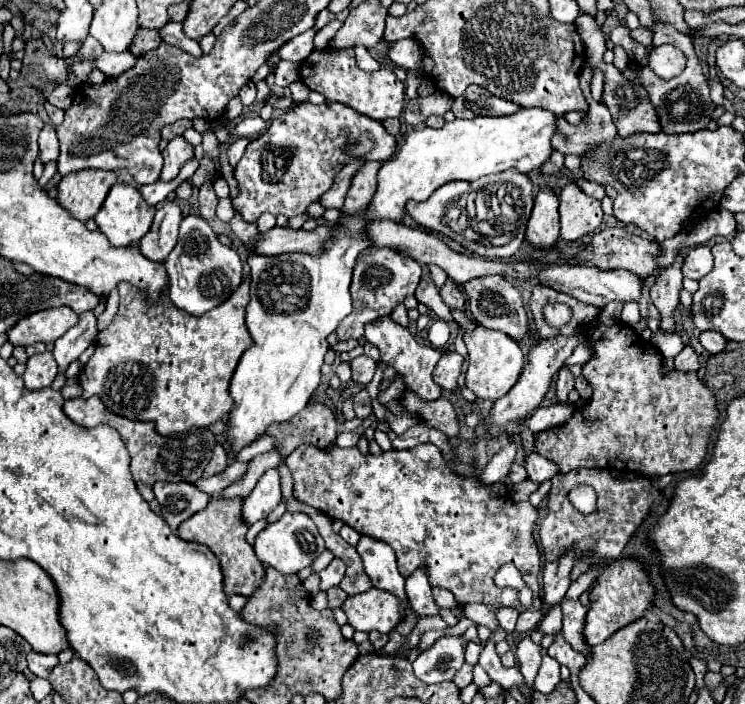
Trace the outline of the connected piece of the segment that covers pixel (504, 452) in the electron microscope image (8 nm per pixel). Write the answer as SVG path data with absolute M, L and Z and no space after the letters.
M509 442L507 446L503 446L493 458L491 462L483 468L481 472L481 482L483 484L493 484L493 482L499 482L503 480L505 476L509 476L509 470L511 470L511 464L515 462L515 454L521 446L517 442Z

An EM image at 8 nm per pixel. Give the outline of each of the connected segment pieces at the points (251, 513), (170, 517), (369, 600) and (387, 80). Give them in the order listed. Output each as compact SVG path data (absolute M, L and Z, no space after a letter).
M271 468L259 478L255 490L243 502L245 522L255 524L257 520L267 518L267 514L279 504L279 500L281 500L279 468Z
M157 482L153 486L153 492L161 504L161 516L167 520L173 532L177 532L181 522L203 510L211 498L191 482Z
M379 588L349 596L343 604L343 610L347 612L349 624L363 632L379 630L383 634L391 634L391 630L403 620L401 600L395 594Z
M315 50L299 66L301 70L301 80L315 92L321 92L327 96L329 102L341 102L345 106L351 106L353 110L375 118L375 120L385 120L385 118L395 118L403 114L405 108L405 84L391 72L391 70L377 70L377 72L363 72L355 64L355 54L353 50Z

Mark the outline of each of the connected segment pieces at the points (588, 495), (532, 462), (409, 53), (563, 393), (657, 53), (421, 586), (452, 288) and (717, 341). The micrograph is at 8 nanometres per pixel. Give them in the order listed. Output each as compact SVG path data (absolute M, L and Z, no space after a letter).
M579 486L575 490L571 490L569 494L571 504L575 508L579 508L583 514L589 514L591 510L595 510L595 490L591 490L591 486Z
M535 450L525 456L523 466L525 466L525 470L527 470L527 474L529 474L529 478L531 478L533 482L543 482L543 480L547 480L547 478L553 478L553 476L559 472L559 470L555 470L555 462L543 458L543 456L537 454Z
M415 38L397 40L389 48L389 58L405 70L417 70L423 58L423 48Z
M562 369L558 372L555 382L557 402L559 404L567 404L567 396L574 389L574 376L567 370Z
M663 44L651 50L651 58L649 58L649 68L663 80L671 80L675 76L679 76L683 72L683 66L687 64L687 60L683 58L683 52L677 50L675 46Z
M417 568L411 576L405 578L405 590L407 590L407 598L411 602L411 608L419 616L439 614L439 608L431 594L431 584L427 580L427 572L423 568Z
M449 278L449 280L445 282L445 286L441 288L441 298L443 298L443 302L445 302L449 308L459 310L459 312L465 312L465 298L463 298L459 286L457 286L451 278Z
M701 332L699 342L701 342L701 346L703 346L707 352L711 352L711 354L723 352L725 346L727 346L727 338L725 338L723 334L717 334L717 332Z

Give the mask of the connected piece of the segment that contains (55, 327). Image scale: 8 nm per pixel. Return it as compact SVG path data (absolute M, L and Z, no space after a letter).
M69 306L63 308L51 308L35 312L23 322L19 322L11 332L7 332L9 342L15 346L29 346L29 344L49 344L61 338L69 328L73 328L79 322L79 314L71 310Z

